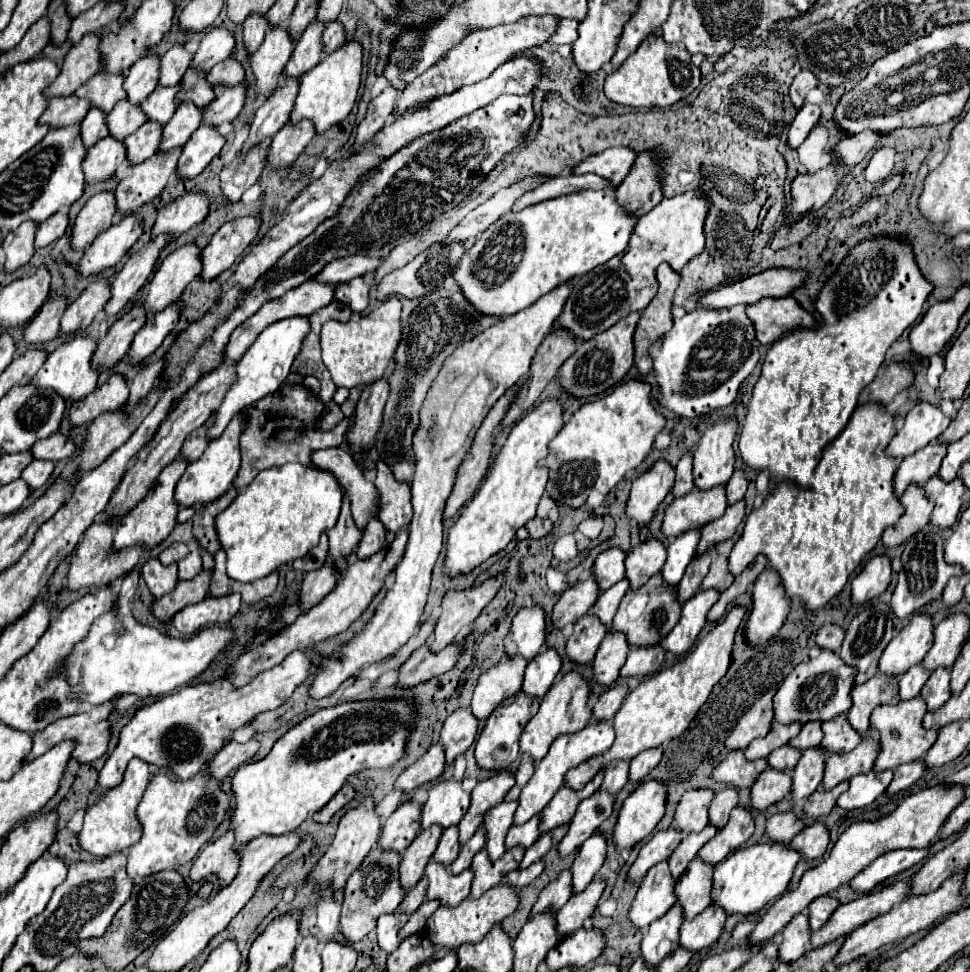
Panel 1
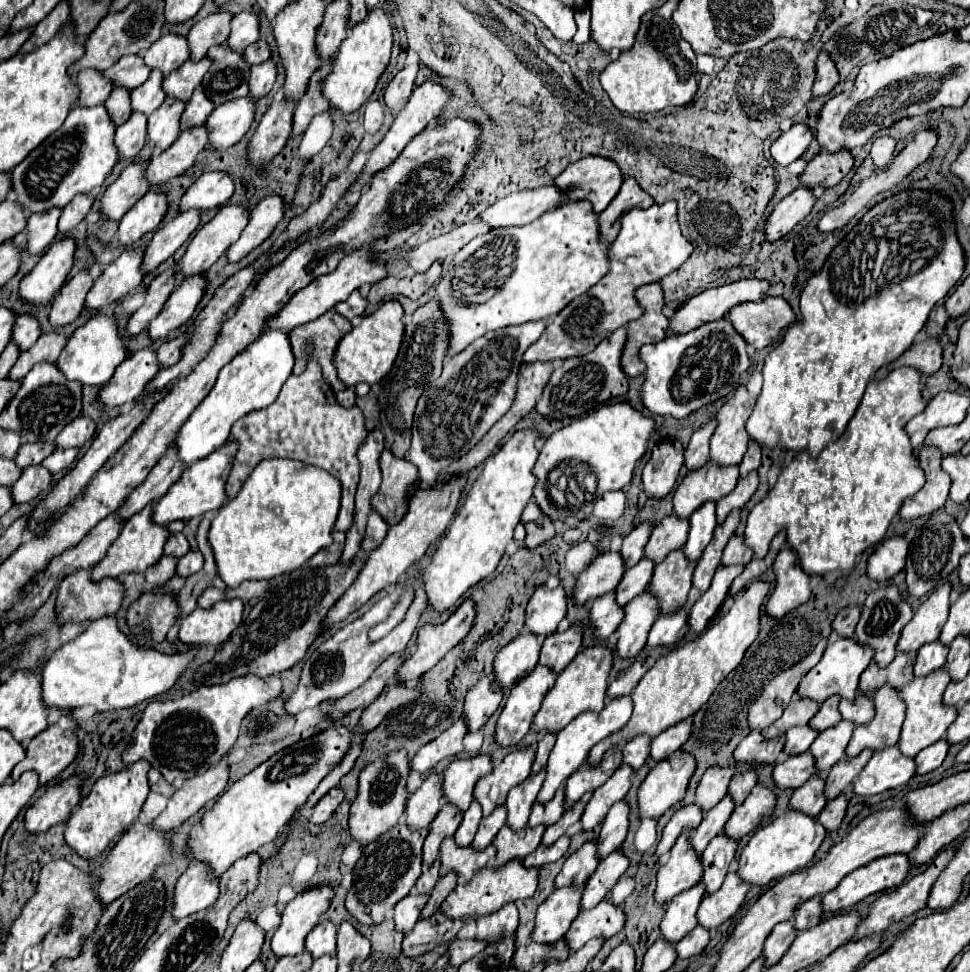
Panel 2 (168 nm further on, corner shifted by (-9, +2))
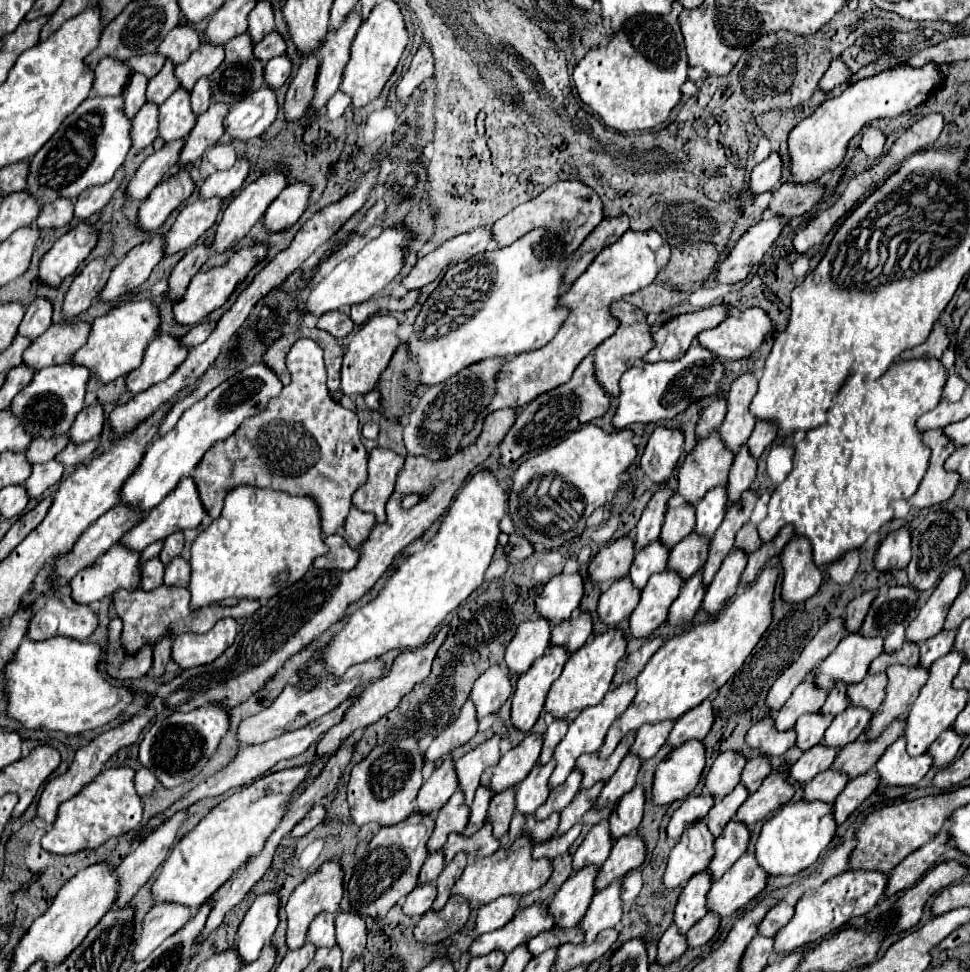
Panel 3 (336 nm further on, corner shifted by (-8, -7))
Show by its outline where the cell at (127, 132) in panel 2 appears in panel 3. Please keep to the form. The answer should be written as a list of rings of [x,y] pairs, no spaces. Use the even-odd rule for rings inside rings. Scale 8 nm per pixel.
[[[146,102],[138,110],[138,114],[132,120],[130,136],[132,136],[134,150],[144,150],[146,146],[150,146],[154,142],[154,138],[158,136],[158,108],[156,108],[156,104]]]

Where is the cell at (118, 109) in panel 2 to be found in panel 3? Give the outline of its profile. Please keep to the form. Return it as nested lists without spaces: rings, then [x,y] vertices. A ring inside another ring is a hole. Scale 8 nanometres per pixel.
[[[136,74],[130,78],[126,90],[124,90],[124,114],[132,120],[136,116],[136,112],[142,108],[144,100],[144,92],[146,92],[148,80],[142,74]]]

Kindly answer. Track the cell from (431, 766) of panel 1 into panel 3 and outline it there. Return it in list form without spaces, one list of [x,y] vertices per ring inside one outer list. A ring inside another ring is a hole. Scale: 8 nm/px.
[[[468,700],[462,706],[462,712],[460,712],[458,720],[450,728],[446,728],[440,736],[436,736],[434,742],[428,746],[428,750],[424,754],[424,760],[426,762],[436,762],[440,758],[444,758],[452,750],[456,750],[456,748],[464,746],[466,742],[470,742],[472,736],[476,734],[476,730],[478,730],[476,710],[474,710],[474,704]]]

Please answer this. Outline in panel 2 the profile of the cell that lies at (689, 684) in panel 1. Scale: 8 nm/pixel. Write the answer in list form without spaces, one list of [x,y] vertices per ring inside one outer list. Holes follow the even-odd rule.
[[[753,581],[739,593],[739,597],[731,605],[729,613],[725,613],[721,619],[713,621],[705,629],[705,633],[701,633],[693,641],[673,647],[667,655],[659,657],[655,661],[655,665],[641,677],[641,681],[637,683],[637,687],[631,693],[633,705],[635,705],[631,719],[619,731],[619,737],[615,731],[613,735],[601,739],[597,743],[597,747],[593,747],[589,751],[589,757],[587,757],[589,765],[597,765],[601,761],[603,753],[611,745],[617,745],[617,741],[629,741],[629,739],[633,739],[633,735],[641,735],[641,733],[655,737],[661,731],[665,731],[667,727],[697,713],[701,709],[701,705],[707,703],[709,695],[715,691],[717,683],[721,683],[721,679],[725,679],[725,675],[741,663],[747,647],[757,639],[761,605],[763,605],[769,589],[771,589],[769,583]]]

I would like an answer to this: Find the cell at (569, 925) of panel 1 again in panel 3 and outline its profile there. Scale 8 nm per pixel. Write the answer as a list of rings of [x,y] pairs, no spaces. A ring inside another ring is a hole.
[[[628,834],[616,840],[608,860],[604,862],[604,866],[596,876],[596,890],[598,892],[604,890],[612,884],[612,880],[620,880],[630,870],[640,868],[640,864],[644,862],[644,854],[646,854],[646,848],[638,834]]]

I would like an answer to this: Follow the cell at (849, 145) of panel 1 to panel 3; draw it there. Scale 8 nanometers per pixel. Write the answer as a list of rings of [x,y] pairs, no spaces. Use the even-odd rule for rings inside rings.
[[[816,180],[814,184],[796,184],[796,182],[784,182],[780,188],[776,188],[774,198],[770,202],[770,210],[774,214],[792,218],[808,212],[822,196],[824,196],[826,184]]]

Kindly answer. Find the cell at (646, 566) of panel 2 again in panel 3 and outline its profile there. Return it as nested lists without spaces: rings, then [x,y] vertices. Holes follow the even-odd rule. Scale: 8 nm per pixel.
[[[660,540],[650,544],[648,548],[640,550],[634,556],[634,562],[632,562],[632,568],[630,568],[630,580],[632,580],[634,588],[642,590],[652,574],[664,572],[666,560],[668,560],[668,548],[664,548],[660,544]]]

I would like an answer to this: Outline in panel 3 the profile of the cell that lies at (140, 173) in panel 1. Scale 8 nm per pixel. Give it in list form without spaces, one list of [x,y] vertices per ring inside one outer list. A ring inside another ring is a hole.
[[[220,102],[210,104],[210,108],[198,116],[196,126],[192,128],[192,132],[184,138],[184,148],[180,152],[178,158],[178,166],[188,166],[196,160],[202,158],[202,154],[216,144],[222,134],[224,134],[224,116],[226,116],[228,108]]]

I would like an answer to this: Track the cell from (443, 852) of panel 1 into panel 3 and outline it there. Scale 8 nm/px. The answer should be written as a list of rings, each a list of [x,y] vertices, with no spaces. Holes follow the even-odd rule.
[[[480,786],[476,790],[476,798],[474,798],[474,804],[470,806],[470,820],[468,820],[468,826],[466,830],[462,832],[464,836],[472,836],[472,832],[478,832],[482,826],[484,826],[484,818],[486,818],[486,810],[488,810],[488,804],[490,804],[490,798],[492,798],[492,792],[490,788],[486,786]]]

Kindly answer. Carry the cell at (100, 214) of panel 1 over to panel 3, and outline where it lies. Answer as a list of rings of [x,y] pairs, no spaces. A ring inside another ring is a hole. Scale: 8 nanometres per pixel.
[[[176,140],[172,144],[164,144],[162,150],[148,156],[136,174],[130,178],[124,196],[130,200],[146,200],[148,194],[156,188],[156,184],[162,182],[164,174],[178,162],[178,154],[182,148],[182,140]]]

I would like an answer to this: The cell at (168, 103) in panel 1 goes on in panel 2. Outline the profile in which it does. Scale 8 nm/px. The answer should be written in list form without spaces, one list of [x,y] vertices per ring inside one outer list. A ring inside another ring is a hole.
[[[203,57],[197,63],[191,59],[187,63],[183,63],[179,69],[169,73],[163,81],[163,89],[165,89],[167,97],[189,101],[193,89],[203,81],[209,67],[211,67],[211,57]]]

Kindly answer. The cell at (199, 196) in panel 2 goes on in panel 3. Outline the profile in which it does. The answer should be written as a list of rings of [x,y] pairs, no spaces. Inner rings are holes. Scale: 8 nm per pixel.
[[[238,158],[230,170],[214,172],[212,176],[208,176],[204,180],[204,184],[200,188],[200,198],[228,200],[242,188],[246,176],[248,176],[248,162],[244,158]]]

